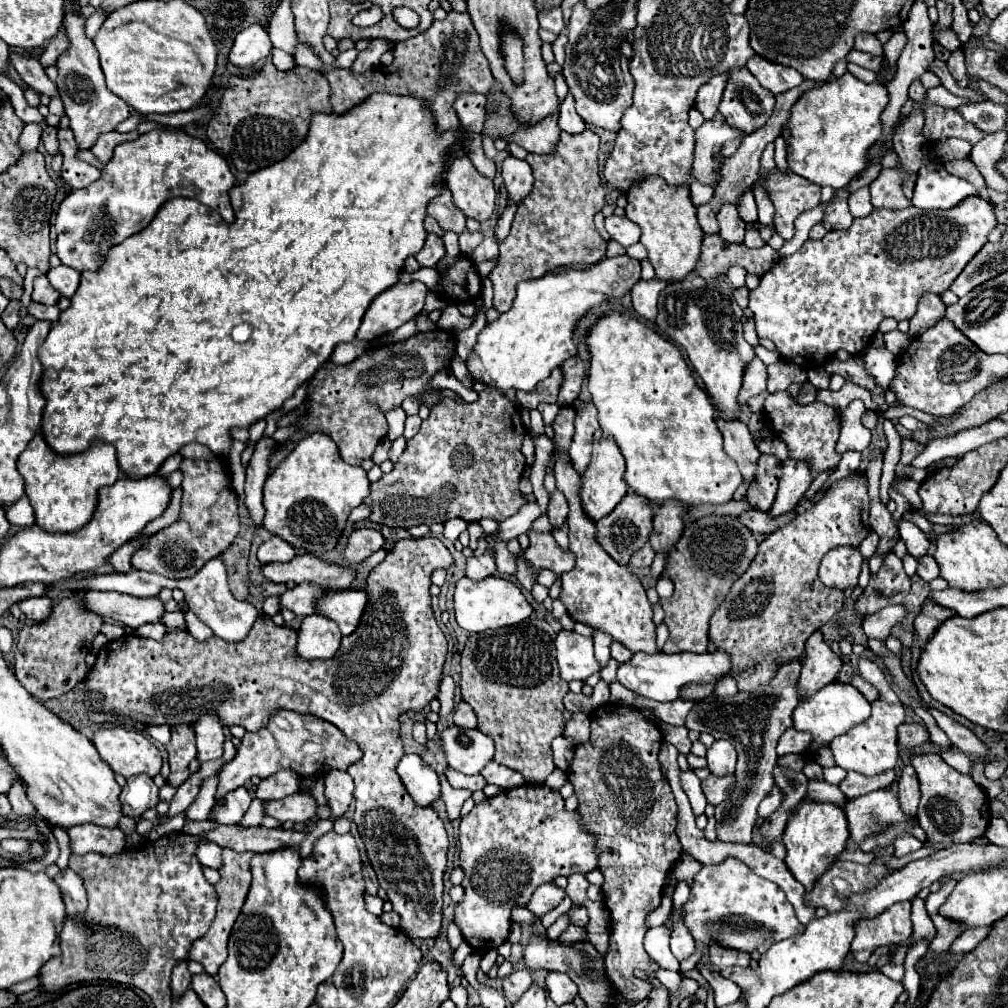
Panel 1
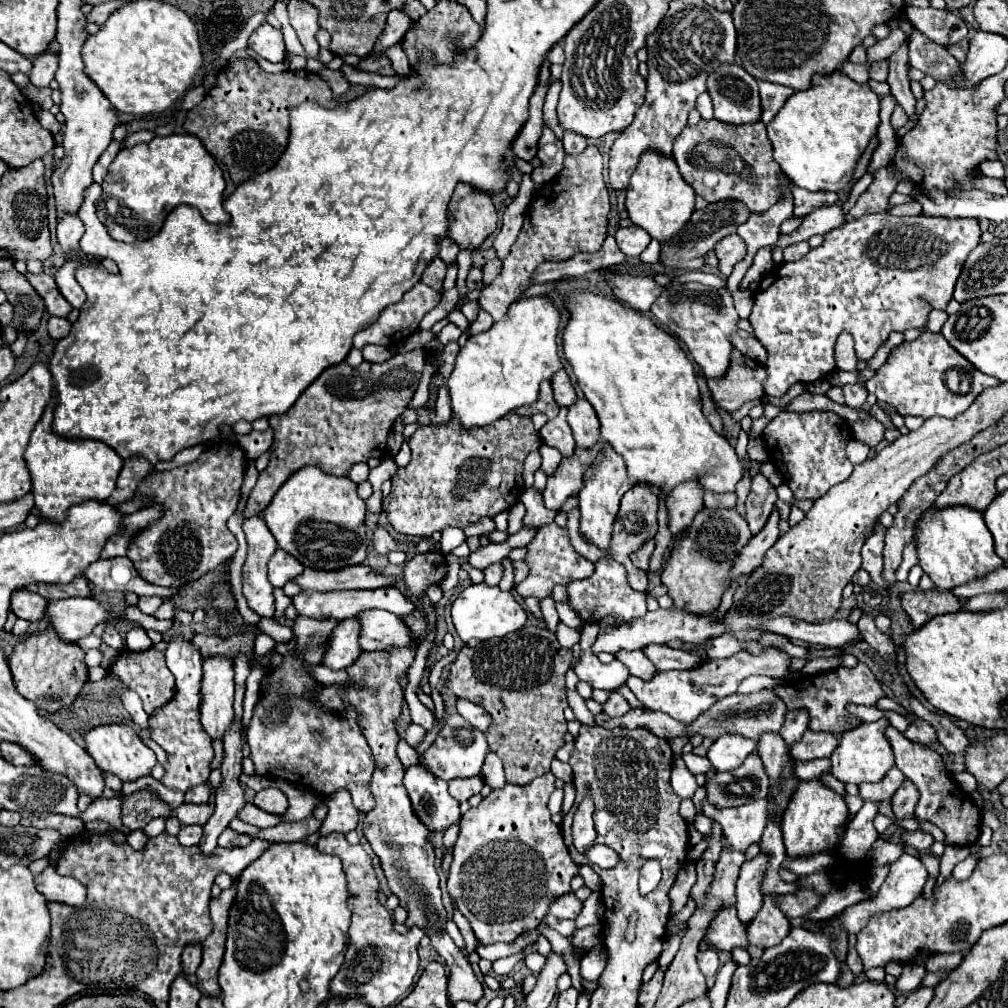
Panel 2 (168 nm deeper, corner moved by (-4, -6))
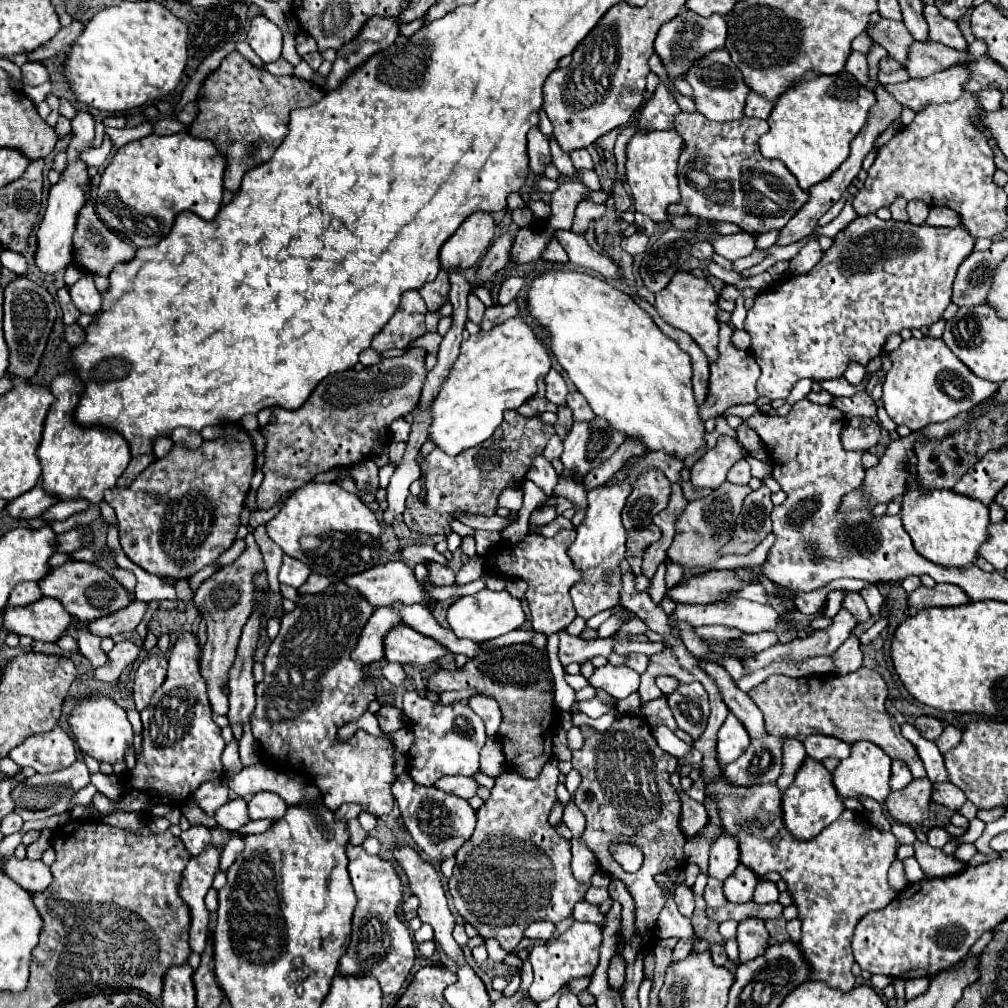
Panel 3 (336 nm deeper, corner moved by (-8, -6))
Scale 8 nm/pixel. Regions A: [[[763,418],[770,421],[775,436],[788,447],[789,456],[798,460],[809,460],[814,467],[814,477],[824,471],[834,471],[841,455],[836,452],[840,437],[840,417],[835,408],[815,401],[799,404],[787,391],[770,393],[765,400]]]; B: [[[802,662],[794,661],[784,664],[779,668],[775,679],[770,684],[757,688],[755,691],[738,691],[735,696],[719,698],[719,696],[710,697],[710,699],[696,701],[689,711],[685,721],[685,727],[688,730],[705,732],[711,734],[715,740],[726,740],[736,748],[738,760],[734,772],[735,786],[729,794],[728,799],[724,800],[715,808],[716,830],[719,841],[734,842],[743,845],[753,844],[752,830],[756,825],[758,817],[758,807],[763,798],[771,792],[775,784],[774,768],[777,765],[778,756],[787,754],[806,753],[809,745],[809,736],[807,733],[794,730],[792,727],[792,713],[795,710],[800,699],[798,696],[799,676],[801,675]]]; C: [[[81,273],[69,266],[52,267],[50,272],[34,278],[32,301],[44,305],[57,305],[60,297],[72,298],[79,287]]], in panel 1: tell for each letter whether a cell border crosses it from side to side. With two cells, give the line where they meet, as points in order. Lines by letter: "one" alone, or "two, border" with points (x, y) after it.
A: one
B: two, border (791, 727), (778, 738), (775, 747), (778, 755)
C: two, border (46, 273), (46, 278), (50, 285), (60, 296)

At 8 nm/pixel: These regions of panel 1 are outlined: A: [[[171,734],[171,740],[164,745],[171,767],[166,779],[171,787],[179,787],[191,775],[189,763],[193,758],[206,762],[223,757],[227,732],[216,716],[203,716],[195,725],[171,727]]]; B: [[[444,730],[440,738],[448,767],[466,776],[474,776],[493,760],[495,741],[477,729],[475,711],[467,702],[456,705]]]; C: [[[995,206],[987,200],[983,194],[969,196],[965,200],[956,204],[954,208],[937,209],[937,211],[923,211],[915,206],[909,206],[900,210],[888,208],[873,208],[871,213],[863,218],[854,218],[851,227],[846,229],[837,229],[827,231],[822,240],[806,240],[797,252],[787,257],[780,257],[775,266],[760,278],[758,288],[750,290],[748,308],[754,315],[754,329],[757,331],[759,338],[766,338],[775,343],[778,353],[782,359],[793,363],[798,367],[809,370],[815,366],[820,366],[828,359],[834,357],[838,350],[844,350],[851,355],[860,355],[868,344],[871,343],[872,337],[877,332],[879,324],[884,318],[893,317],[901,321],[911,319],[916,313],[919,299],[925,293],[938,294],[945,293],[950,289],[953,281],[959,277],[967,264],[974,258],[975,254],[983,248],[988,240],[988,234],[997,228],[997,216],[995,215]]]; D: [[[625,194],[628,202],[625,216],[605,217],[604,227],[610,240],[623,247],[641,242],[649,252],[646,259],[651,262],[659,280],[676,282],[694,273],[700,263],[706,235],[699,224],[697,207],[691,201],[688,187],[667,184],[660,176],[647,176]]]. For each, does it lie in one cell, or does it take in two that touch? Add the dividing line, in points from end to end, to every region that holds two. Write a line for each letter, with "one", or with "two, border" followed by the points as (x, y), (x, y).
A: two, border (194, 725), (195, 741), (196, 756)
B: two, border (450, 723), (460, 727), (476, 729)
C: one
D: two, border (625, 216), (639, 228), (639, 241)

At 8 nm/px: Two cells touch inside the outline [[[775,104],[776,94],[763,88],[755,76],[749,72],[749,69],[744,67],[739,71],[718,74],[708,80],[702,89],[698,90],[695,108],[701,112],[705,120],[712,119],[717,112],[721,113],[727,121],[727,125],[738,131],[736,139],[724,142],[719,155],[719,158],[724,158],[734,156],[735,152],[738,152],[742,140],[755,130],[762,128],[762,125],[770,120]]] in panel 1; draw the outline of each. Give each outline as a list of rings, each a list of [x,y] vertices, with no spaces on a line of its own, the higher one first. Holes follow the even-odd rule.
[[[747,67],[741,68],[739,71],[729,71],[729,76],[729,82],[725,86],[718,112],[724,116],[730,128],[738,131],[738,136],[734,140],[724,142],[719,158],[734,156],[735,152],[738,152],[742,140],[755,130],[762,128],[762,125],[770,120],[776,104],[776,94],[767,88],[763,88]]]
[[[721,73],[713,76],[708,82],[698,90],[696,96],[695,108],[701,112],[705,120],[712,119],[718,112],[718,106],[723,99],[723,92],[727,82],[729,82],[729,73]]]

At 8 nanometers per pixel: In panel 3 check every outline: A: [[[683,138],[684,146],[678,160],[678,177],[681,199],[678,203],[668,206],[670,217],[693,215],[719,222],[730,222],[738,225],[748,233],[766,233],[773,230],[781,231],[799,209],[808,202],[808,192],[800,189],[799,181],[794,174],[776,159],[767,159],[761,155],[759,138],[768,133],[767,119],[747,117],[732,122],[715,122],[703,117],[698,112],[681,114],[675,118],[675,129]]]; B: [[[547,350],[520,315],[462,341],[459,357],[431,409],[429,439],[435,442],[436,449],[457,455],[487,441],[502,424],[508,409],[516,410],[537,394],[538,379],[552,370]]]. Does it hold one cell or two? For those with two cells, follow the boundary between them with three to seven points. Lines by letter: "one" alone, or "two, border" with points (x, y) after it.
A: one
B: one

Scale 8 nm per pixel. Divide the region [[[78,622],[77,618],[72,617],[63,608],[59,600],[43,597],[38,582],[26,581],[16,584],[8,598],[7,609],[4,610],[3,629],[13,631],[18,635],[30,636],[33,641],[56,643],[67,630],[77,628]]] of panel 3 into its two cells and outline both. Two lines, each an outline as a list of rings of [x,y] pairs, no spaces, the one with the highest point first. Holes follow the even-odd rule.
[[[26,581],[16,584],[8,598],[8,605],[27,606],[43,597],[38,582]]]
[[[41,597],[39,601],[27,606],[7,605],[3,629],[30,636],[33,641],[56,643],[67,630],[77,628],[78,622],[59,600]]]

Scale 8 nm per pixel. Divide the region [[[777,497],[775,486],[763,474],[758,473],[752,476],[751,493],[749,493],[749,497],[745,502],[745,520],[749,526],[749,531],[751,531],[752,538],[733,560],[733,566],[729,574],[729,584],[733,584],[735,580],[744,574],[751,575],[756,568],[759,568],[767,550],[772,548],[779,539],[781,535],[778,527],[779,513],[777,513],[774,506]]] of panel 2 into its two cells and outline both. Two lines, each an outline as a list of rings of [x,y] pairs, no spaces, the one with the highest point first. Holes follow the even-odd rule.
[[[763,474],[752,476],[751,493],[745,502],[745,520],[752,536],[766,526],[767,519],[774,512],[777,497],[775,486]]]
[[[774,509],[774,512],[767,519],[766,526],[755,536],[752,536],[751,540],[733,560],[733,566],[729,574],[729,584],[733,584],[744,574],[751,575],[756,568],[761,566],[767,550],[775,545],[781,535],[778,522],[779,513],[777,513],[777,509]]]

